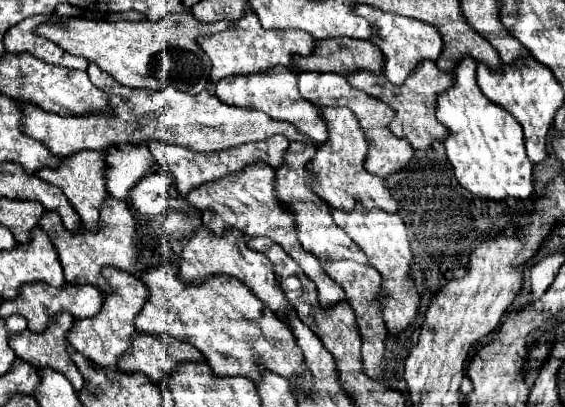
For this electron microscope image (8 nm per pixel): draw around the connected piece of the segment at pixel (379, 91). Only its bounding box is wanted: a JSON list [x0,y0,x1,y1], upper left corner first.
[348,63,452,151]

